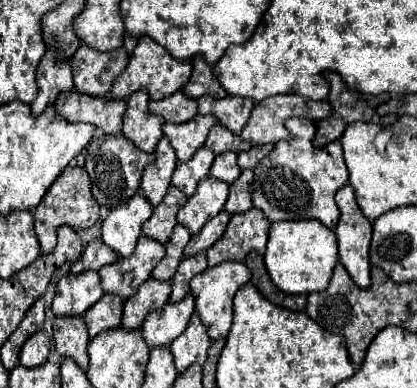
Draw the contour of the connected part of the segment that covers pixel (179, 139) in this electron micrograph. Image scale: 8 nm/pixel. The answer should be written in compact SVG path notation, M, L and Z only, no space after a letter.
M197 114L197 120L189 120L189 122L183 122L183 124L163 124L163 134L171 140L171 146L175 148L177 152L177 158L179 162L185 162L189 160L195 150L199 150L211 130L211 126L217 122L215 116L203 116L203 114Z

